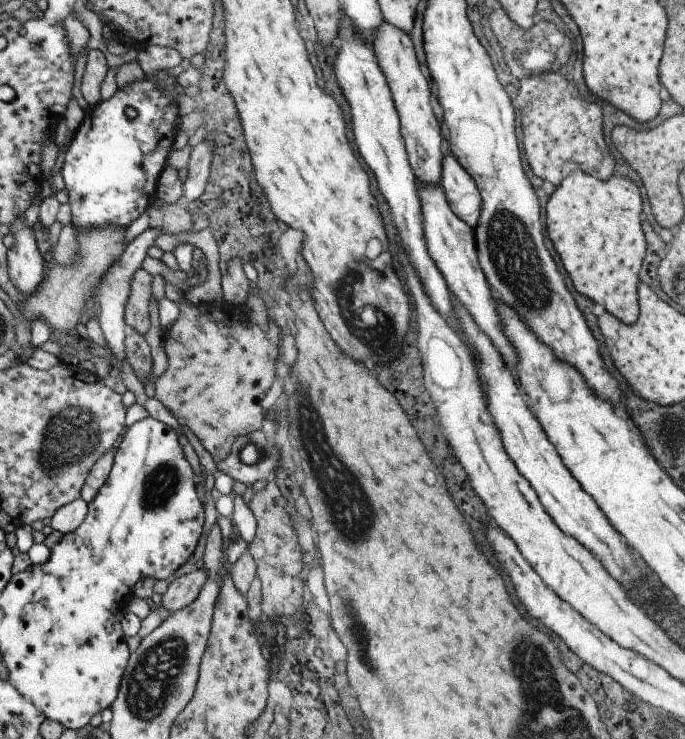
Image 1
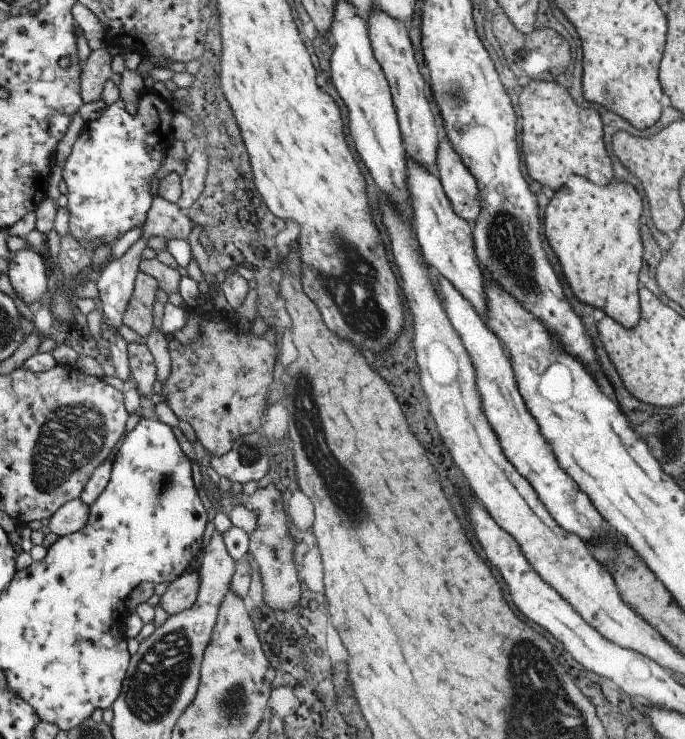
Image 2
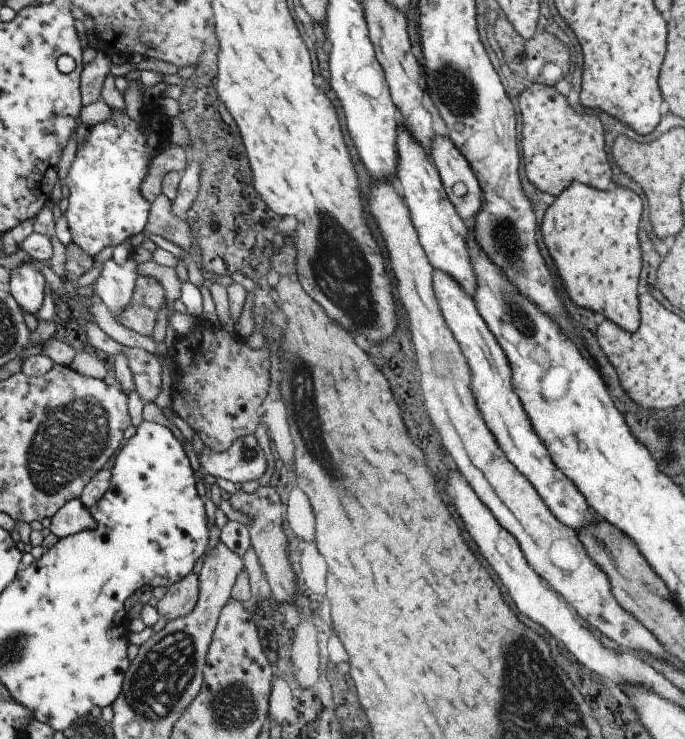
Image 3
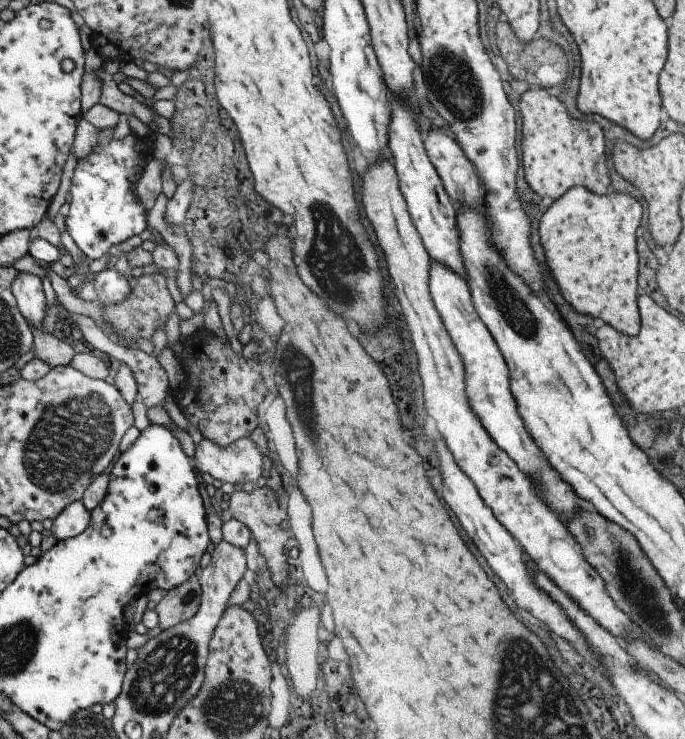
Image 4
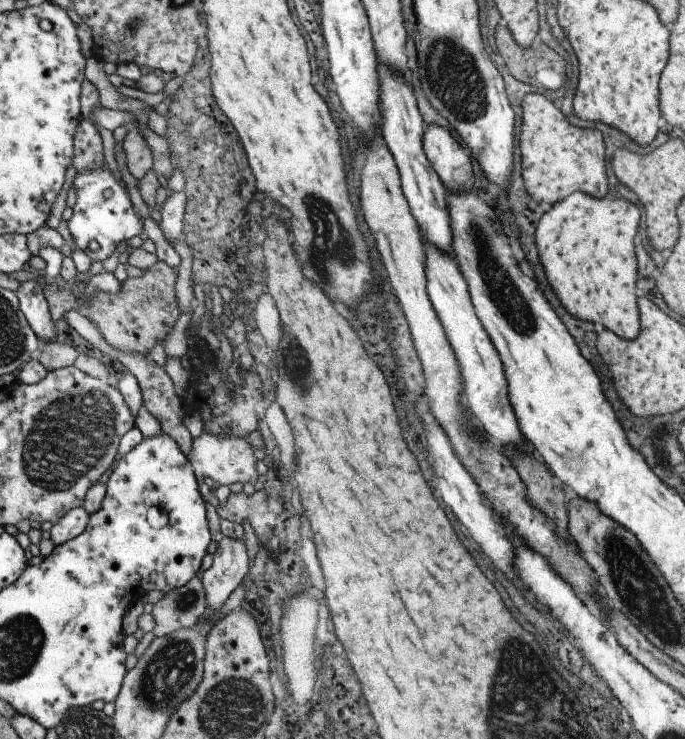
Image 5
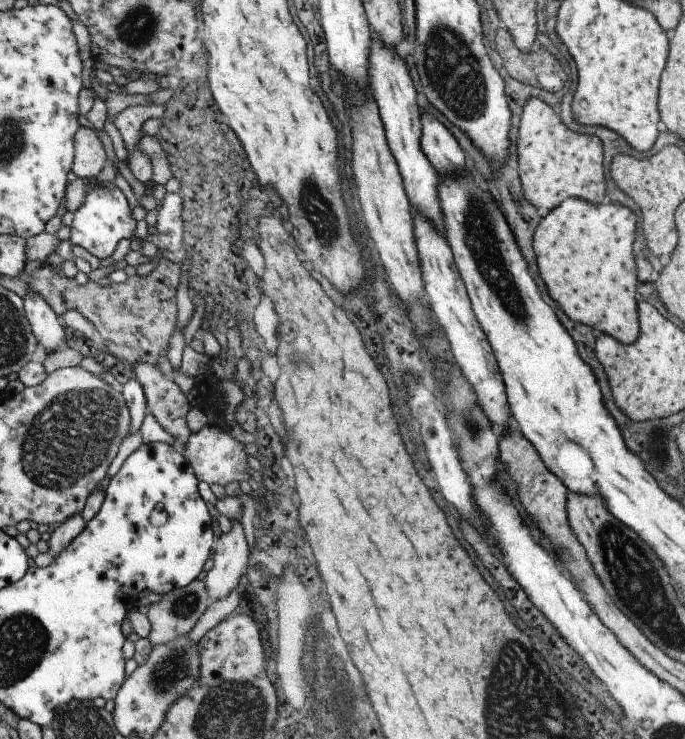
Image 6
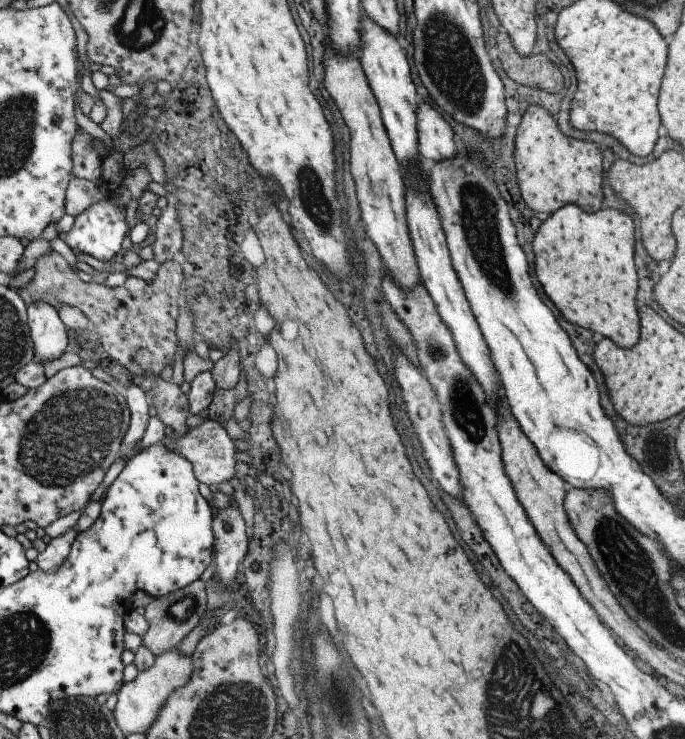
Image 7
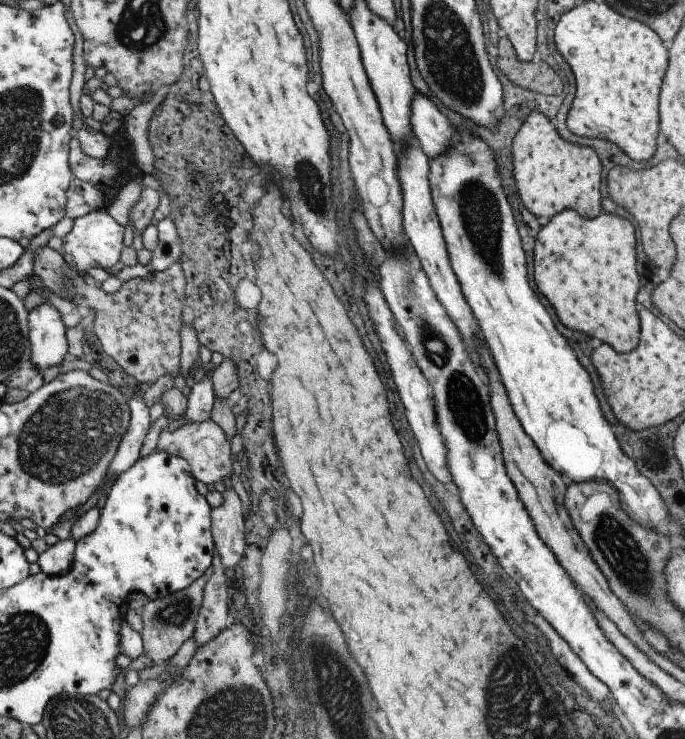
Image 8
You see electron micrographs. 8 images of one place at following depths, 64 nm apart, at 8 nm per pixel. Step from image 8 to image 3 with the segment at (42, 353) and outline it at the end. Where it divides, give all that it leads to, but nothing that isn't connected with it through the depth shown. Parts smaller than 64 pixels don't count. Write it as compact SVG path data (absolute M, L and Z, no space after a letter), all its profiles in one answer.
M39 262L23 264L18 268L10 270L10 279L5 287L9 294L15 299L23 312L37 317L37 311L41 306L46 282L43 276L35 270Z

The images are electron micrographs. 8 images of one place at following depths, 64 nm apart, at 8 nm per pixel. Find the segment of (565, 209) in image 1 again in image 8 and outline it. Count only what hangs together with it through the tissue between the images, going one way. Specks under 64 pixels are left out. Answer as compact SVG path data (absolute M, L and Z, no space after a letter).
M571 210L555 214L536 235L530 279L533 287L544 302L549 300L559 322L571 330L583 332L609 344L615 352L629 352L637 346L639 322L635 312L635 294L639 288L635 272L635 232L631 222L606 212L593 219L583 219Z

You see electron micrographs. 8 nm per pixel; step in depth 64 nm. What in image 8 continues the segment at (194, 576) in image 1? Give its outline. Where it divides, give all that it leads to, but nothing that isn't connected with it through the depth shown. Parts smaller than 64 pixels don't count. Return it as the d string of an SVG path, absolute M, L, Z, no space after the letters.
M204 574L187 588L174 594L167 594L162 598L155 598L142 606L140 617L143 628L139 630L139 637L142 641L142 654L147 656L151 662L159 664L170 660L180 645L192 637L206 580L207 574Z

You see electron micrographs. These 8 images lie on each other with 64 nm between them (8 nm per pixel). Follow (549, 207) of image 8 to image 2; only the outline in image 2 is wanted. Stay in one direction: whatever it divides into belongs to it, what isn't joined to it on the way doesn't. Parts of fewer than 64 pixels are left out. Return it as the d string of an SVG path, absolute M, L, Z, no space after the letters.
M522 80L517 106L521 114L521 154L527 178L531 176L551 190L563 186L571 175L585 177L599 186L605 186L613 178L611 160L603 145L599 113L589 106L577 106L557 80Z

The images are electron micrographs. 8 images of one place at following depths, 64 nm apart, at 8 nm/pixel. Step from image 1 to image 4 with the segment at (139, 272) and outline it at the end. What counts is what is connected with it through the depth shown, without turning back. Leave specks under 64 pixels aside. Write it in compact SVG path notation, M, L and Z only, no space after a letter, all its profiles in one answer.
M157 267L157 272L150 275L133 277L129 274L128 283L130 291L128 295L116 306L109 304L104 311L104 320L112 326L112 330L121 340L120 344L127 346L126 341L135 342L137 338L150 340L151 334L157 328L163 329L167 315L174 312L173 299L165 287L165 279L161 267Z

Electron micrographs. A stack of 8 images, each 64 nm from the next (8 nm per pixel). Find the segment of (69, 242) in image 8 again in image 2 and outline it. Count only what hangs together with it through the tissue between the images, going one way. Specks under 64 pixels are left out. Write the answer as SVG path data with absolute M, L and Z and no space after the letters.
M157 88L144 89L138 99L137 112L133 116L123 109L120 99L106 106L97 119L84 123L62 169L62 179L67 188L68 234L91 253L100 244L110 246L127 230L141 227L145 222L146 212L152 201L149 192L150 180L174 141L170 123L174 112L167 104L168 96Z

